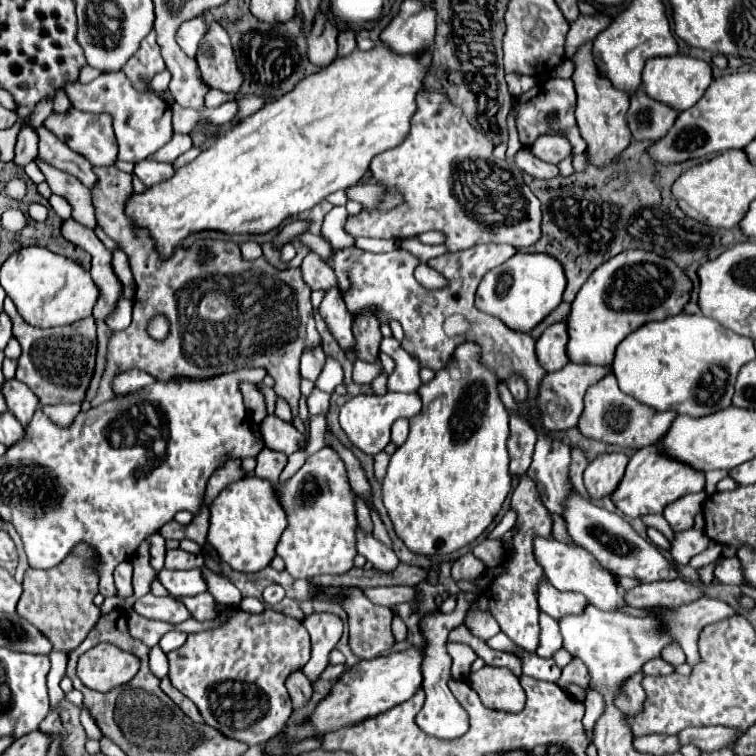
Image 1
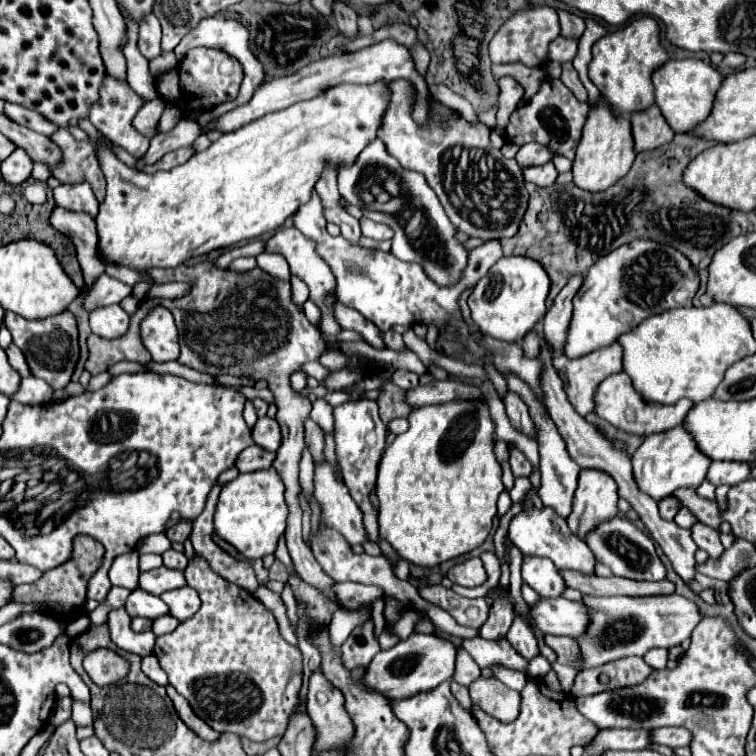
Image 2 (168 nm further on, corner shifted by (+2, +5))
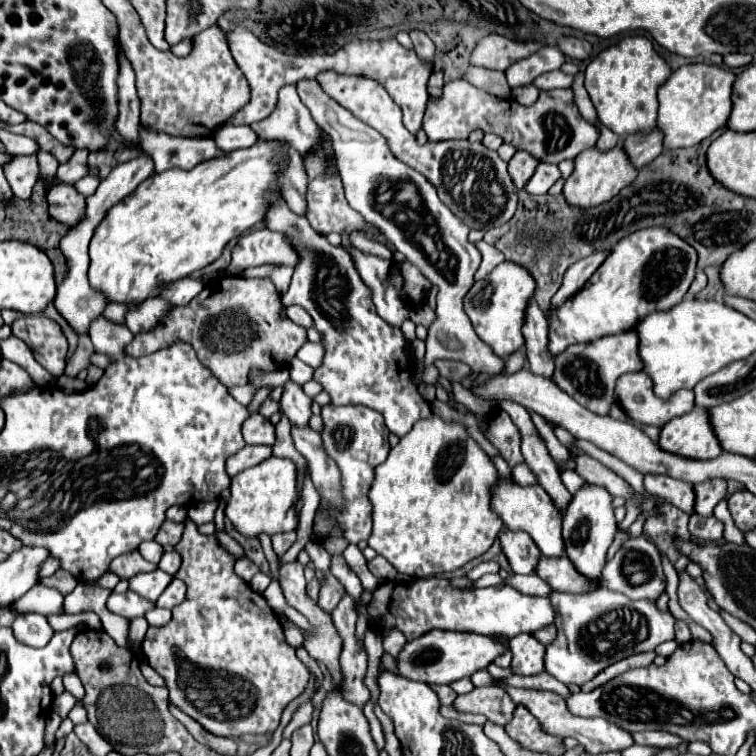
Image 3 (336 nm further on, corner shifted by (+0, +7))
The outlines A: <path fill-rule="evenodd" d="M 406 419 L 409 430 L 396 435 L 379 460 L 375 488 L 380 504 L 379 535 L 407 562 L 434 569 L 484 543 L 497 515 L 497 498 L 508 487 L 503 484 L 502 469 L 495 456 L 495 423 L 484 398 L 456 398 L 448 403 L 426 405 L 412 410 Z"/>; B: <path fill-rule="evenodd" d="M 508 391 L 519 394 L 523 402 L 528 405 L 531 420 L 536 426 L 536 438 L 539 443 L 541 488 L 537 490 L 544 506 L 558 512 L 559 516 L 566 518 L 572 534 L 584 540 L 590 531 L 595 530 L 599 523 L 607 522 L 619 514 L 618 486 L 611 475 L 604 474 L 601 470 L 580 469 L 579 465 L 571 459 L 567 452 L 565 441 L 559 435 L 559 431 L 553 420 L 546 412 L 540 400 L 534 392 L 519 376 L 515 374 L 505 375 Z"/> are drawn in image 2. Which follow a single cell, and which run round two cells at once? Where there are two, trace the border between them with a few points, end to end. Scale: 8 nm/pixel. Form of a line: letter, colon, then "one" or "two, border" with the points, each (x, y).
A: one
B: two, border (580, 469), (577, 475), (577, 486), (574, 490), (571, 512), (566, 518)

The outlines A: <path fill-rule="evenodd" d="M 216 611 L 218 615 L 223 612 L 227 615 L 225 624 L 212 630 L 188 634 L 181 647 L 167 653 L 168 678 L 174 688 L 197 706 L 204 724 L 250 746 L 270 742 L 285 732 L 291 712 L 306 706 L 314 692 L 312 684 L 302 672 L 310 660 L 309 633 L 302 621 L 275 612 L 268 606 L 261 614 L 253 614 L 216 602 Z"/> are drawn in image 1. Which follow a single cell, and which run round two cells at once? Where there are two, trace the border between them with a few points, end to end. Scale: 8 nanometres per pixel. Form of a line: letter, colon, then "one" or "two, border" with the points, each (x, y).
A: two, border (301, 670), (297, 669), (284, 683), (294, 709)

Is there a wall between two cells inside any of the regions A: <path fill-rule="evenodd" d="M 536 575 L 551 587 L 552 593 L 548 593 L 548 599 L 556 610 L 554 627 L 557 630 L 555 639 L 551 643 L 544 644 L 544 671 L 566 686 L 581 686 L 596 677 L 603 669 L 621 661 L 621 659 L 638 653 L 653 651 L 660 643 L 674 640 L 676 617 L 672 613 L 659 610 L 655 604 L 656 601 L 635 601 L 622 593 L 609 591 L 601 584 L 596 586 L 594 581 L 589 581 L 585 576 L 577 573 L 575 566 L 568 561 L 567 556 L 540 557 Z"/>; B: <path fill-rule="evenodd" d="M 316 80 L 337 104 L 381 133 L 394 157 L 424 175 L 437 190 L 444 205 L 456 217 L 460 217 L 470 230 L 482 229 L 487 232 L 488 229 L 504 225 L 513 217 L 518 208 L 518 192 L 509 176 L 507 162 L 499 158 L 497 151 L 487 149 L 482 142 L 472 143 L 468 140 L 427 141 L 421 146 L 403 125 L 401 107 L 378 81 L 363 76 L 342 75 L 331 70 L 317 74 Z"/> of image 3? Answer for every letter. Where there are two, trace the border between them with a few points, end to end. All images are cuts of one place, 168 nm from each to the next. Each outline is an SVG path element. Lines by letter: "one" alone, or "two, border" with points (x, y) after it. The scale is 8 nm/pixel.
A: two, border (596, 586), (588, 592), (552, 592)
B: one

